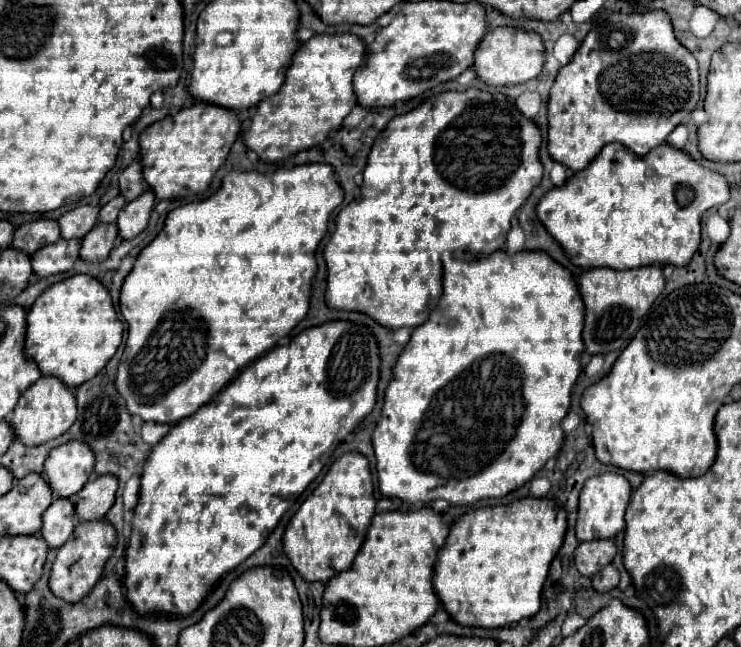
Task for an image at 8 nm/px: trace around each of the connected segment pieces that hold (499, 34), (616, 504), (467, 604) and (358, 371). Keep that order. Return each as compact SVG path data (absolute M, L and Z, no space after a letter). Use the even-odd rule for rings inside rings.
M496 27L490 29L478 45L478 51L474 53L474 69L488 85L518 85L540 75L544 67L544 55L544 41L538 33L516 27Z
M602 473L590 477L580 495L580 511L576 521L576 537L580 541L594 539L612 539L624 529L624 515L632 499L632 485L624 475L618 473Z
M516 499L508 505L464 513L450 529L434 567L434 589L460 625L504 627L532 617L540 609L540 593L550 563L566 537L566 509L548 499Z
M328 321L318 327L308 327L300 335L296 335L288 345L276 347L268 351L266 355L258 357L254 363L246 365L234 381L230 381L218 397L214 397L210 403L200 407L194 415L182 419L182 423L176 423L170 433L152 447L152 453L146 461L146 467L142 471L142 487L140 487L140 499L134 509L134 521L132 521L132 537L130 545L126 549L126 579L124 585L128 589L128 599L134 603L136 611L144 613L166 613L172 617L188 617L192 615L206 593L218 583L218 579L238 567L246 557L250 557L254 551L258 551L280 517L292 507L292 503L306 491L306 487L318 477L318 473L328 463L332 451L350 435L358 423L368 417L376 405L376 393L380 383L380 347L370 331L370 327L352 323L352 321Z

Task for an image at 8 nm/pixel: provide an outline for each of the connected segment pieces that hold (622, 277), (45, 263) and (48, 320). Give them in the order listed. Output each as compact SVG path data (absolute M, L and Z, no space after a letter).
M660 265L638 267L634 271L614 271L610 267L588 269L580 277L580 295L586 305L586 323L584 323L584 345L590 355L610 353L624 349L636 331L640 329L642 317L652 307L654 299L664 289L664 273Z
M58 239L58 243L50 243L38 249L32 255L32 267L38 277L48 277L56 273L70 271L80 257L82 239Z
M72 275L44 289L28 309L24 351L36 359L44 375L56 375L74 389L102 371L116 353L122 331L124 325L116 317L108 289L92 275Z

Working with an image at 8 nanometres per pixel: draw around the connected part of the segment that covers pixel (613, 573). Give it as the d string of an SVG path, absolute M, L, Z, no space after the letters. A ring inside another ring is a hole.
M612 563L606 565L606 567L602 567L602 571L598 571L598 573L592 577L592 585L594 585L594 589L600 591L600 593L614 589L614 587L618 585L618 581L620 581L620 573L618 573L618 569L616 569Z

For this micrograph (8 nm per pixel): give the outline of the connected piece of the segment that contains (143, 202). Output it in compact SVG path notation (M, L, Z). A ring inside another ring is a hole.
M148 189L140 197L136 197L134 201L130 201L120 211L116 225L118 225L118 231L120 231L122 239L134 239L136 235L140 235L146 229L154 205L156 205L156 197Z

